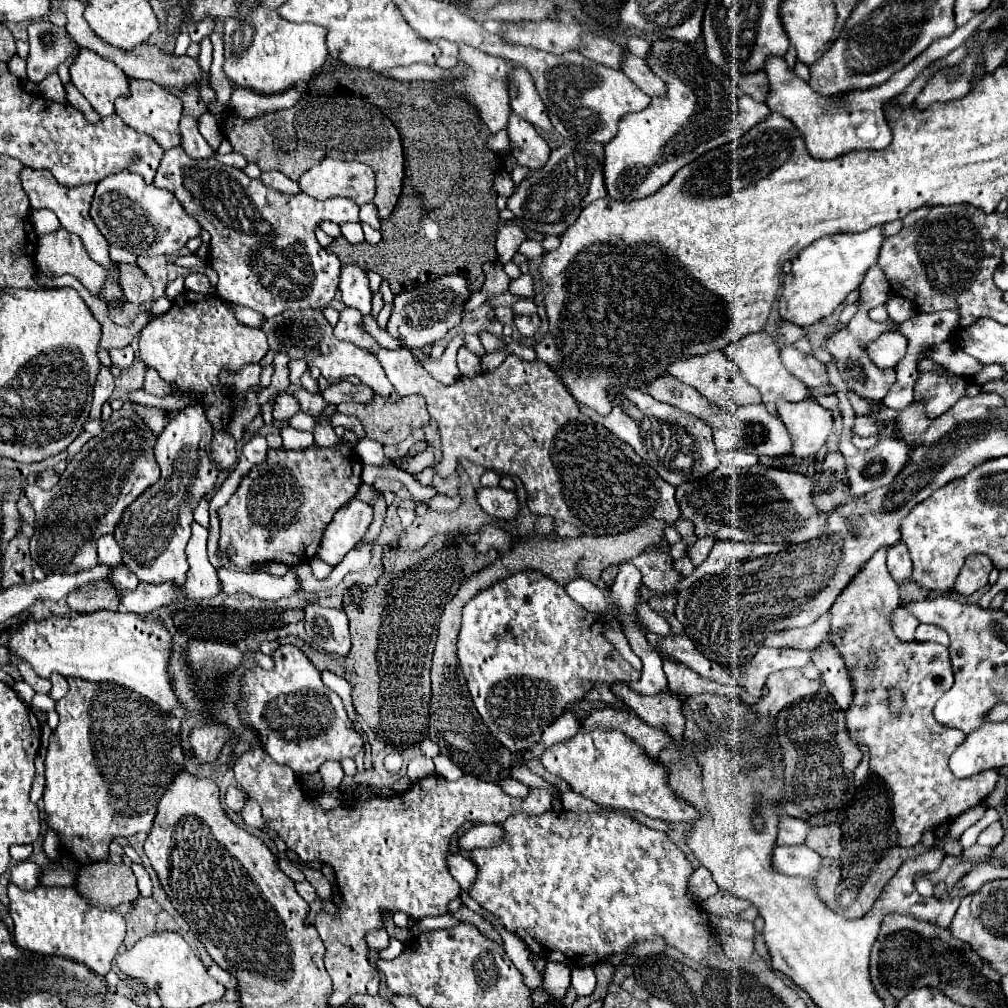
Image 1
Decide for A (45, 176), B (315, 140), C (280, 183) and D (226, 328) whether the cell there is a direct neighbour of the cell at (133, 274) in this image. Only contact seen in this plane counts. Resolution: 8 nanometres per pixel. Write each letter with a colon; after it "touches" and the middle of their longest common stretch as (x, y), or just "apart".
A: touches (118, 283)
B: apart
C: apart
D: apart

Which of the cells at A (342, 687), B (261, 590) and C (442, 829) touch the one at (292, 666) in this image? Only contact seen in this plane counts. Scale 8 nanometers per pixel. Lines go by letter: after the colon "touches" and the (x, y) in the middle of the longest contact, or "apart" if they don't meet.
A: touches (339, 696)
B: apart
C: touches (278, 762)

